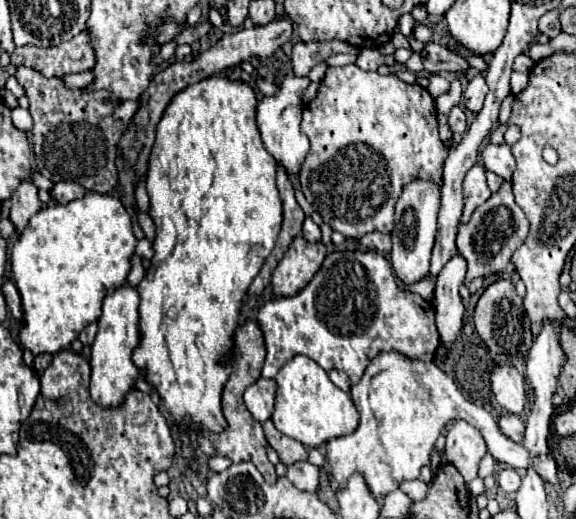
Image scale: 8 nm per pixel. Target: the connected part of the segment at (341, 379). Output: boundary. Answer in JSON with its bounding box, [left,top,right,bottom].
[329,371,351,393]

